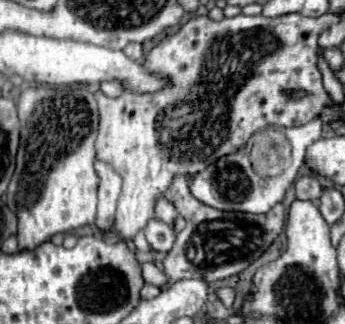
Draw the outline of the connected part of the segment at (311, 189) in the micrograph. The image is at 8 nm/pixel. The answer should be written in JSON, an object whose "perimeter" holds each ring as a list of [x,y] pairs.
{"perimeter":[[[304,175],[304,177],[300,177],[294,183],[294,187],[296,187],[296,197],[298,199],[312,199],[312,201],[316,201],[320,197],[320,191],[322,191],[316,175]]]}

